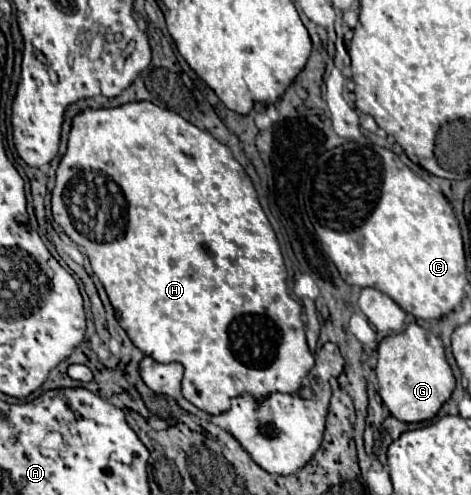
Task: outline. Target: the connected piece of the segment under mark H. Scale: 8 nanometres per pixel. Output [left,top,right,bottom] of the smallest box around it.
[51,101,315,413]

